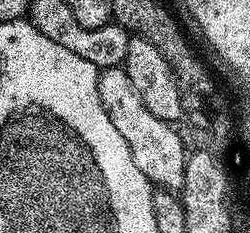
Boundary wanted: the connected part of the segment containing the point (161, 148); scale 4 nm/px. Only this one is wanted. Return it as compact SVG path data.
M124 65L100 71L97 83L99 100L107 116L111 116L111 124L115 124L119 136L127 140L127 148L131 148L131 156L135 164L139 164L139 172L143 172L143 176L147 176L147 180L153 183L154 187L164 188L170 192L180 191L185 185L186 139L180 138L170 123L159 120L159 116L154 116L147 108L147 104L139 100L139 92L135 92L135 87L131 85Z

